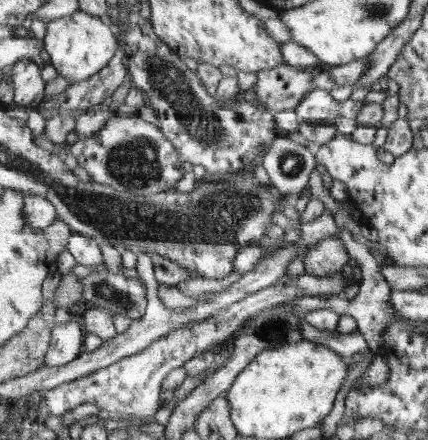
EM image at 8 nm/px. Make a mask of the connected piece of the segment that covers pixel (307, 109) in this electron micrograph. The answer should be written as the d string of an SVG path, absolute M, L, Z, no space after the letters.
M315 88L311 94L307 94L307 98L303 99L303 102L299 103L295 112L301 120L309 122L309 124L335 125L337 116L356 119L361 106L363 106L363 100L353 101L349 97L338 102L329 94L329 91Z

